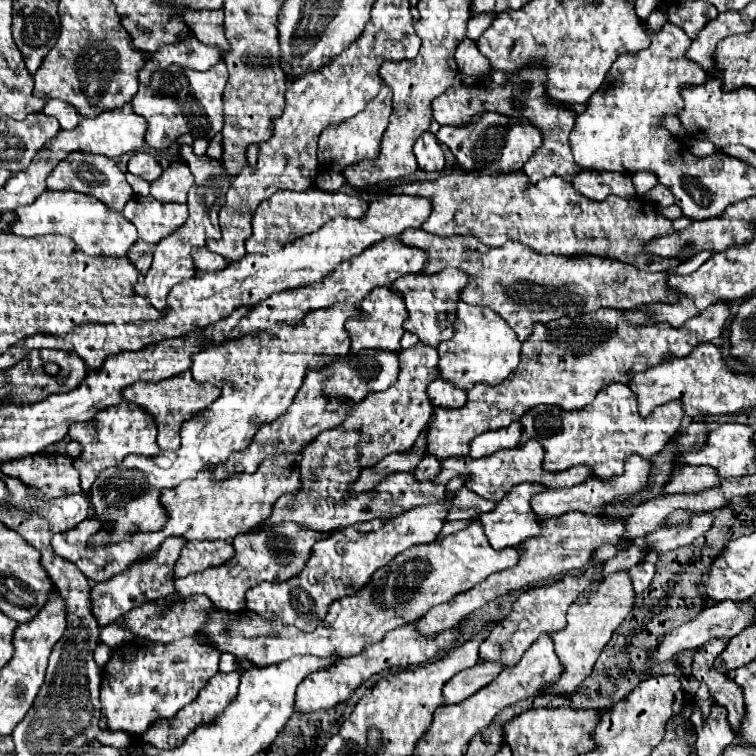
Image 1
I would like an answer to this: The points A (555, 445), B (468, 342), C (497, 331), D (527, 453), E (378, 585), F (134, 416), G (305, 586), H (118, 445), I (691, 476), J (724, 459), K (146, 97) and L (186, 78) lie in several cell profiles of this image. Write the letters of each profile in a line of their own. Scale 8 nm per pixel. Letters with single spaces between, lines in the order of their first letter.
A
B C
D
E
F H
G
I
J
K L

